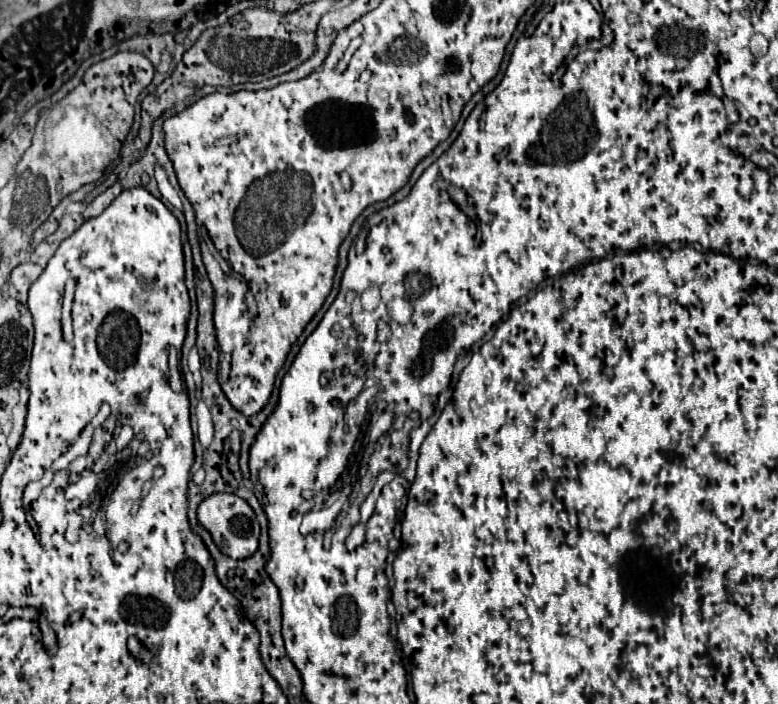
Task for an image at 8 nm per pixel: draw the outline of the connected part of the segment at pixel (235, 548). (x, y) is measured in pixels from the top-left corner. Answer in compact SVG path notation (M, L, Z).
M213 494L199 504L197 518L199 518L201 526L205 526L211 532L217 548L221 548L221 552L225 552L227 556L231 556L235 560L243 560L257 552L259 534L261 534L259 520L255 516L253 508L243 498L239 498L235 494Z

